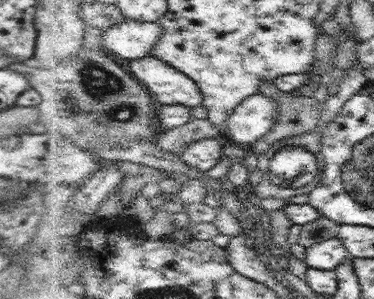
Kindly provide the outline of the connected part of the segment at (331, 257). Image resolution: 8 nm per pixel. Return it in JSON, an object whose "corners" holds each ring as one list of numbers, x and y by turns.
{"corners":[[335,237,307,249,306,262,311,268,334,271,351,257,351,252,344,245,344,241]]}

